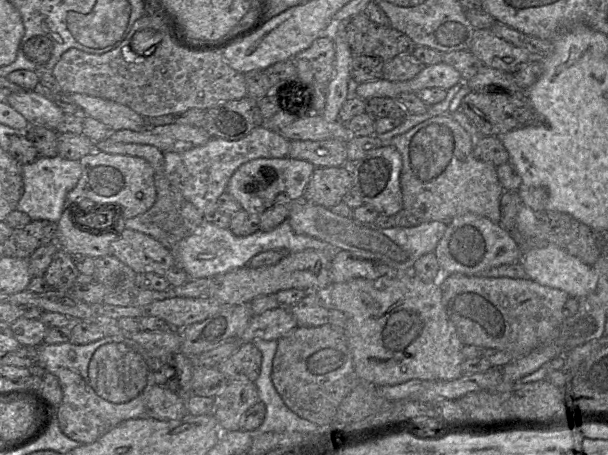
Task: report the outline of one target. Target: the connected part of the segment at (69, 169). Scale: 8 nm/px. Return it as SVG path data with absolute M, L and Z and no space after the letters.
M41 157L22 166L23 195L16 210L26 213L31 220L57 223L66 208L68 193L76 186L82 168L80 160L67 160L60 157Z

